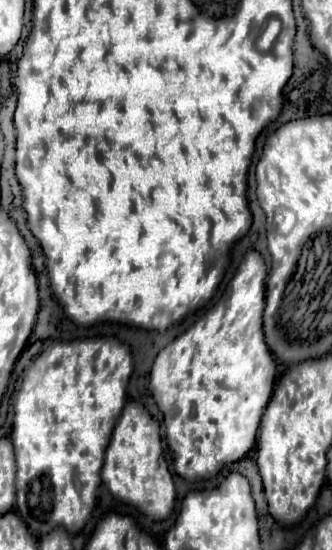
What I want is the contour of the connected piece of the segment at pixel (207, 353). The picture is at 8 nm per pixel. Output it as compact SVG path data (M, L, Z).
M248 250L238 264L232 280L228 282L228 296L220 296L216 306L212 306L188 330L166 344L154 360L150 372L150 392L164 414L166 438L174 454L176 472L186 480L214 476L224 464L240 460L256 444L260 416L270 400L276 380L276 360L274 354L268 350L262 332L266 290L264 280L266 264L262 254L256 250Z

